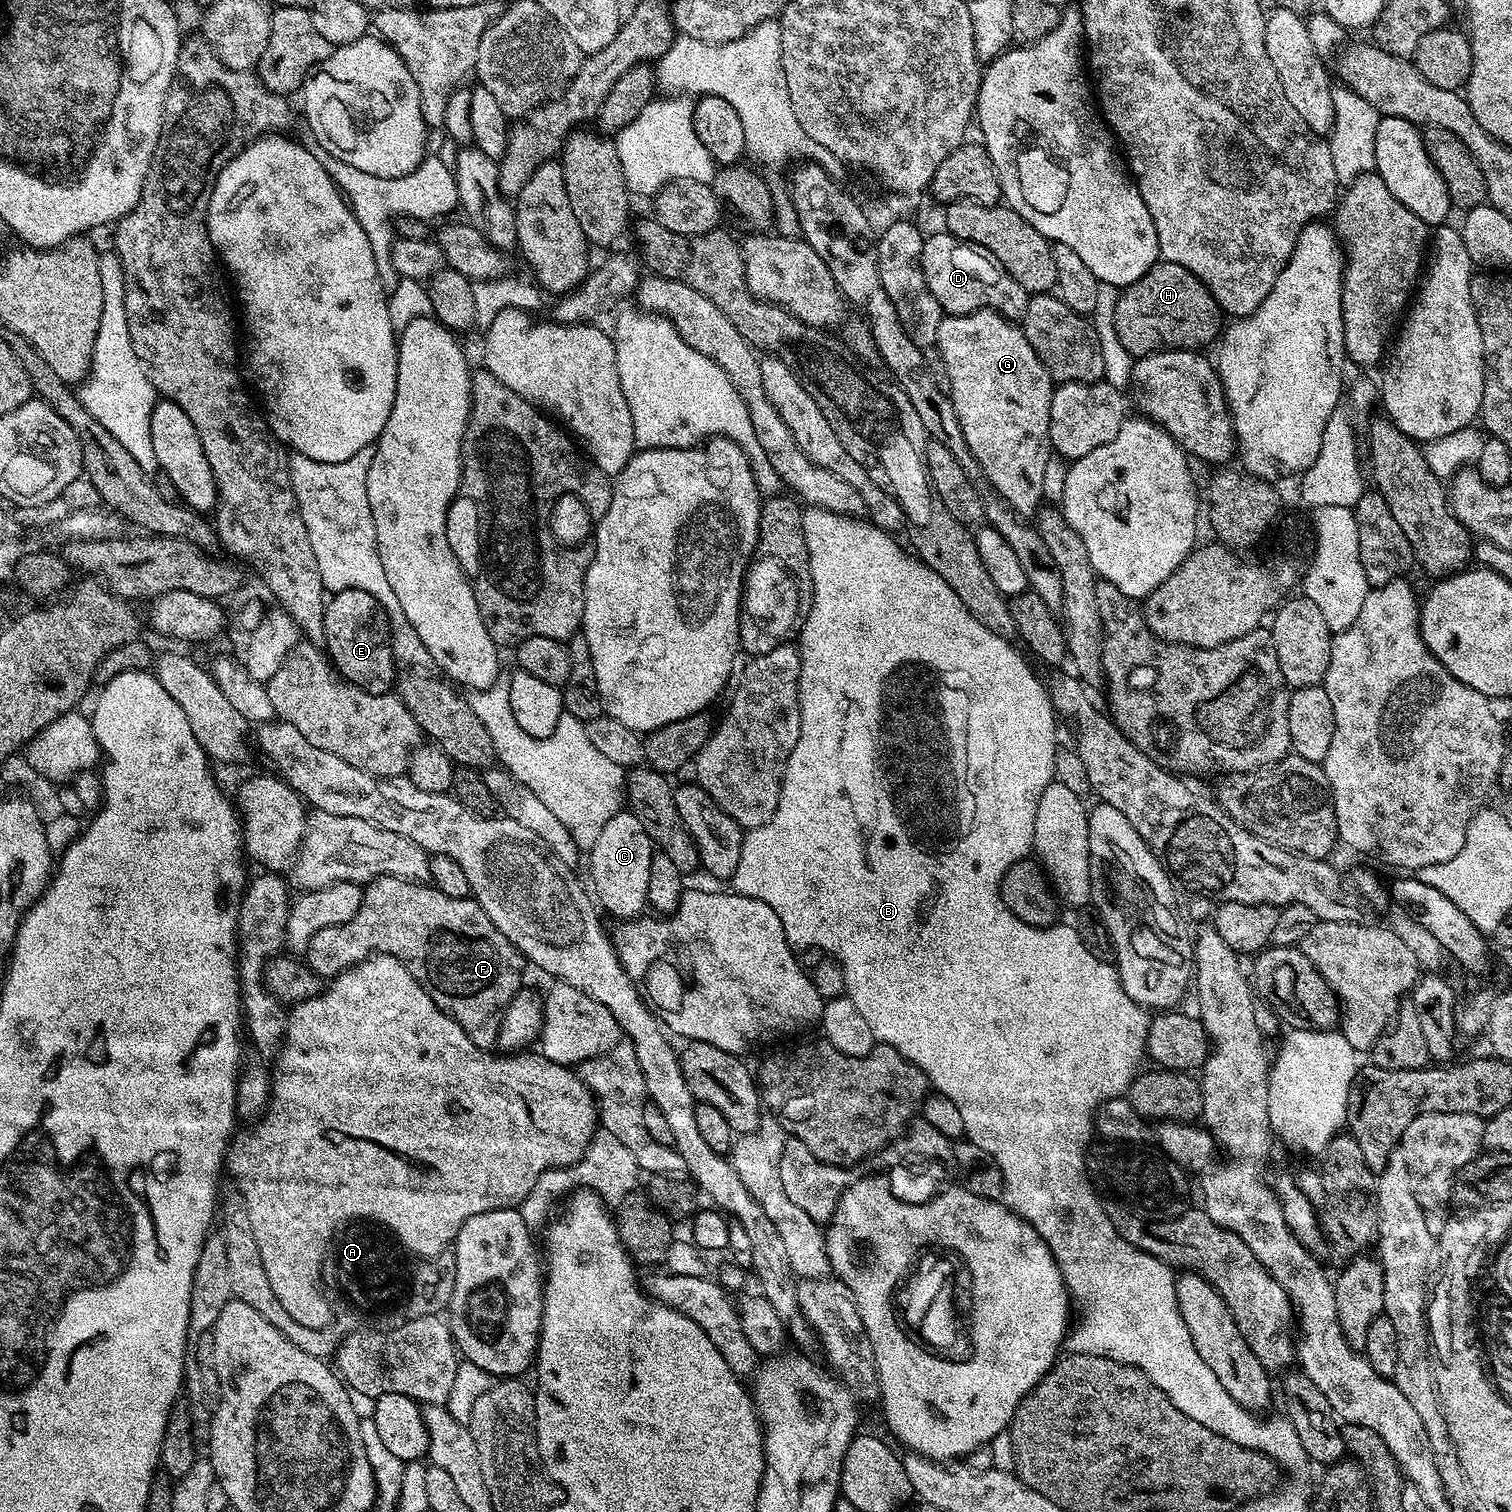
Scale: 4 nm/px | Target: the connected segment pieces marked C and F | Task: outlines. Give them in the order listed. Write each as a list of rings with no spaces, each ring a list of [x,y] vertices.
[[[621,810],[606,822],[588,854],[590,872],[596,888],[596,898],[615,919],[635,919],[647,905],[650,882],[650,858],[654,851],[652,839],[645,827],[630,810]]]
[[[379,876],[369,880],[367,884],[363,885],[363,889],[362,906],[358,906],[358,914],[354,914],[354,918],[350,918],[350,922],[339,924],[338,926],[326,926],[326,930],[318,930],[310,938],[306,953],[308,967],[321,978],[331,978],[338,975],[339,972],[352,968],[358,962],[362,962],[367,956],[378,952],[384,952],[387,956],[398,958],[404,963],[406,970],[410,970],[410,974],[414,974],[414,978],[424,987],[426,994],[430,994],[430,998],[434,998],[434,1002],[438,1007],[449,1018],[456,1020],[458,1026],[462,1026],[462,1030],[470,1038],[470,1042],[474,1042],[474,1046],[485,1050],[495,1049],[500,1039],[500,1023],[504,1017],[504,1011],[507,1010],[509,1002],[516,997],[516,993],[521,991],[522,984],[520,984],[520,979],[524,976],[524,968],[526,969],[524,957],[520,955],[520,951],[510,942],[510,938],[506,938],[506,934],[502,934],[502,930],[498,930],[498,926],[494,926],[494,922],[490,922],[486,910],[482,910],[482,906],[475,898],[469,898],[468,896],[450,898],[446,894],[442,894],[437,888],[432,887],[431,883],[405,880],[403,876]]]

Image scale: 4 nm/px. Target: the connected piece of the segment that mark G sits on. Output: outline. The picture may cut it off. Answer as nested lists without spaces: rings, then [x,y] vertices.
[[[983,308],[965,316],[945,315],[938,326],[938,338],[934,347],[940,352],[939,363],[944,364],[948,375],[954,414],[962,426],[968,455],[978,467],[1003,503],[1021,518],[1035,517],[1045,499],[1043,479],[1050,457],[1050,402],[1054,381],[1046,366],[1038,358],[1034,346],[1026,338],[1019,323],[1005,318],[1001,313]]]

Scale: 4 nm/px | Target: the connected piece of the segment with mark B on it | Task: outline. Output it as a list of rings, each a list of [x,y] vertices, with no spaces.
[[[808,506],[803,509],[800,528],[804,532],[808,569],[812,575],[812,609],[798,633],[800,733],[784,771],[774,814],[762,826],[747,829],[742,858],[738,858],[738,870],[734,870],[730,881],[731,891],[766,902],[766,906],[778,914],[782,930],[793,949],[819,950],[836,960],[842,966],[844,991],[854,1006],[858,1006],[862,1018],[866,1018],[877,1042],[898,1050],[898,1054],[928,1075],[935,1091],[943,1093],[954,1106],[958,1106],[967,1139],[973,1140],[1004,1175],[1007,1205],[1021,1220],[1038,1230],[1064,1275],[1069,1293],[1075,1299],[1077,1296],[1084,1300],[1084,1324],[1071,1329],[1066,1340],[1069,1353],[1108,1356],[1123,1364],[1132,1364],[1142,1369],[1150,1382],[1154,1382],[1154,1386],[1158,1386],[1158,1390],[1162,1390],[1186,1418],[1202,1422],[1206,1430],[1214,1430],[1214,1434],[1222,1434],[1222,1438],[1243,1448],[1252,1448],[1279,1467],[1280,1464],[1284,1468],[1307,1465],[1308,1455],[1302,1450],[1302,1442],[1298,1442],[1298,1430],[1294,1430],[1289,1420],[1259,1420],[1253,1409],[1243,1408],[1230,1396],[1226,1386],[1218,1382],[1218,1374],[1202,1362],[1198,1350],[1194,1350],[1190,1330],[1186,1330],[1186,1322],[1176,1301],[1177,1273],[1157,1256],[1143,1252],[1120,1236],[1112,1225],[1109,1209],[1104,1209],[1088,1181],[1086,1149],[1088,1139],[1094,1136],[1096,1113],[1107,1100],[1123,1097],[1132,1087],[1132,1081],[1138,1075],[1136,1067],[1146,1056],[1150,1016],[1143,1004],[1135,1004],[1124,991],[1119,971],[1109,961],[1108,965],[1099,960],[1095,956],[1097,953],[1084,945],[1083,938],[1070,925],[1057,922],[1051,928],[1035,928],[1019,920],[1000,897],[1000,883],[1006,870],[1033,851],[1034,818],[1038,814],[1040,795],[1056,775],[1058,716],[1045,681],[1040,681],[1032,673],[1031,666],[1016,653],[1012,642],[988,636],[982,622],[966,610],[962,598],[950,590],[948,583],[930,565],[909,549],[908,553],[893,533],[876,527],[867,519],[860,519],[864,518],[852,514],[843,516],[825,508]]]

